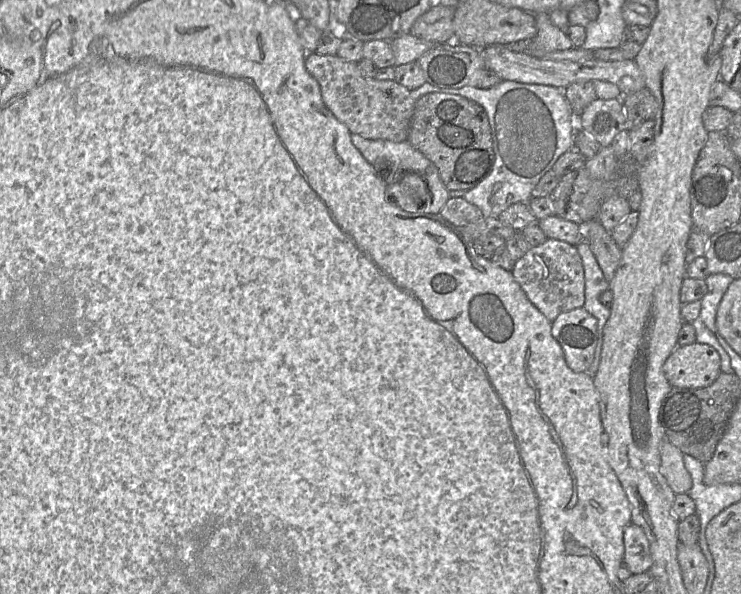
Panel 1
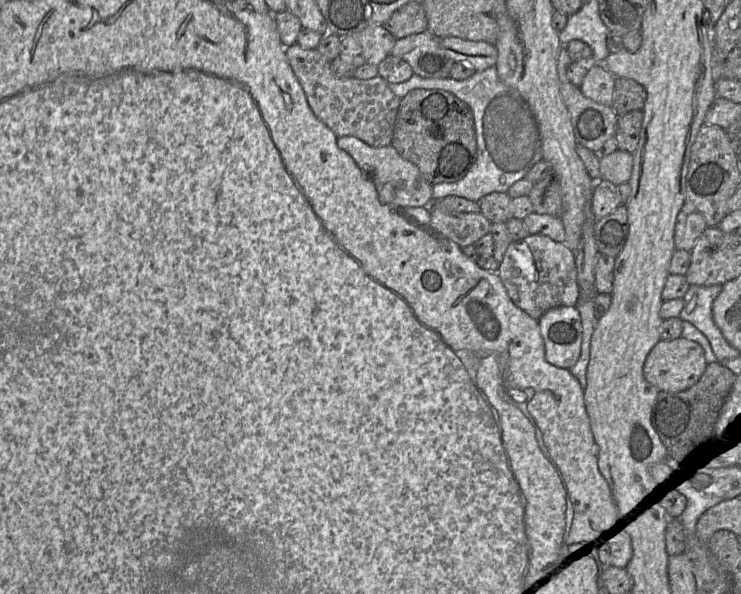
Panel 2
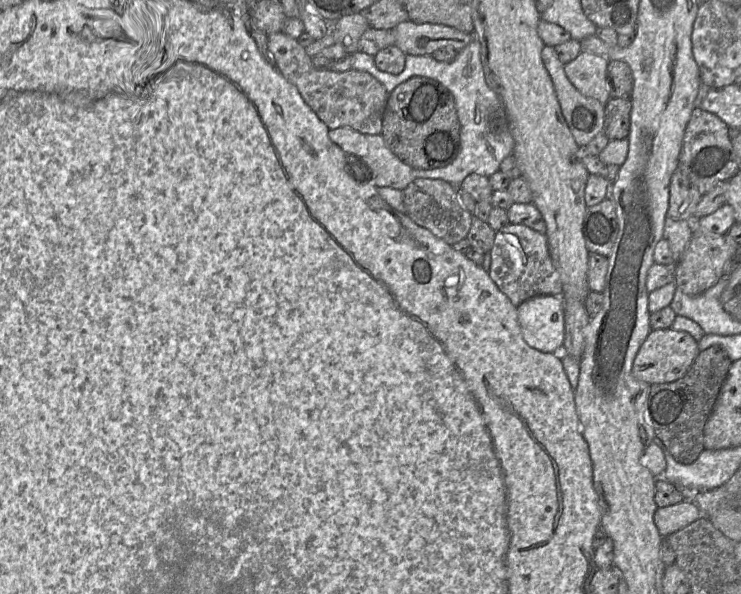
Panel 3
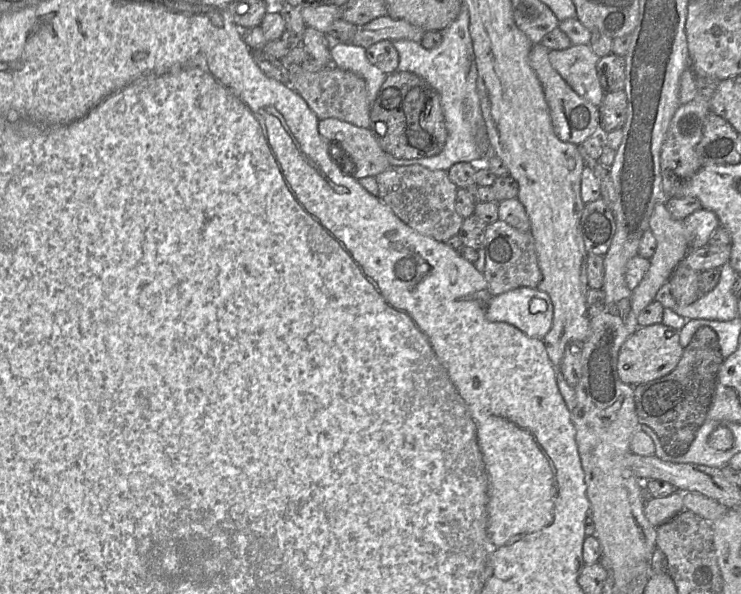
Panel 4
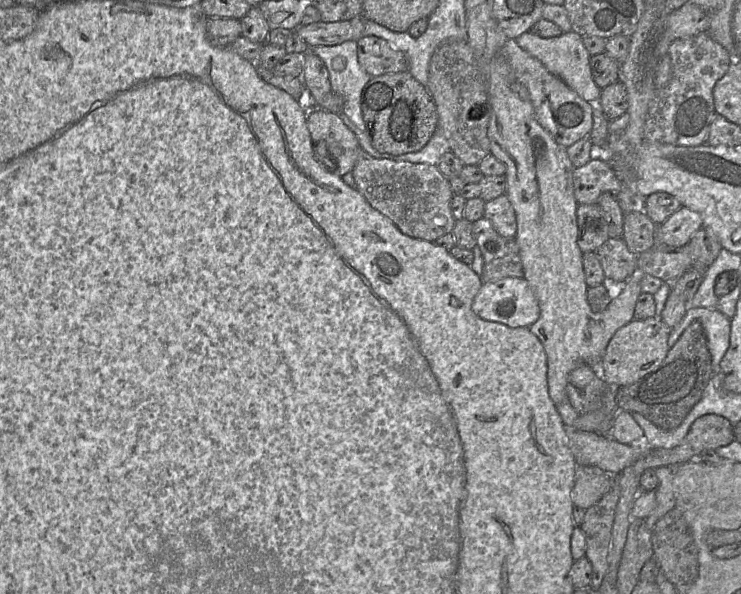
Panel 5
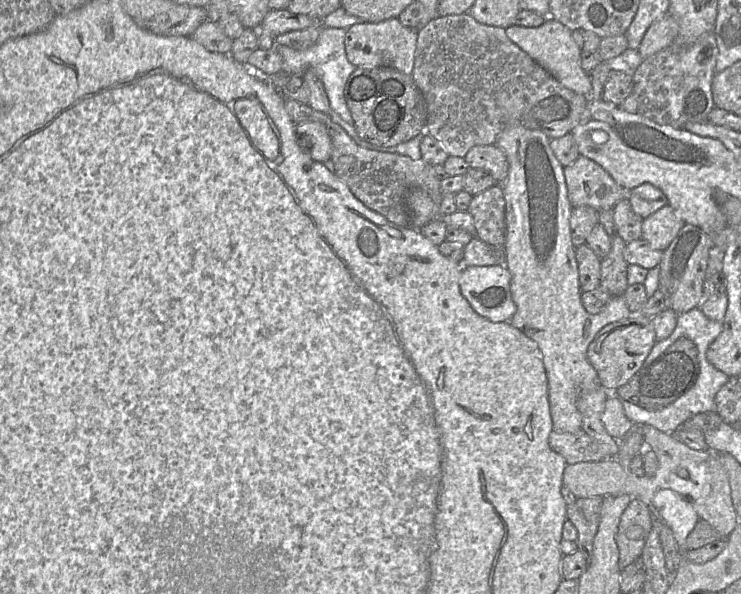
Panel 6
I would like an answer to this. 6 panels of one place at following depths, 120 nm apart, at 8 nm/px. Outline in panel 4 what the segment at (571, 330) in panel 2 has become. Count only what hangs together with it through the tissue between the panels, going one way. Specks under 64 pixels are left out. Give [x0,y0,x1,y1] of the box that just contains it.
[486,287,554,340]

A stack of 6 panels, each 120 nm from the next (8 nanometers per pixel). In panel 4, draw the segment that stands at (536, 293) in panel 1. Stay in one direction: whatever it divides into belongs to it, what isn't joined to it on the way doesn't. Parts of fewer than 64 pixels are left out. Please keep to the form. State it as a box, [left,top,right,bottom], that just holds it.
[485,220,543,296]

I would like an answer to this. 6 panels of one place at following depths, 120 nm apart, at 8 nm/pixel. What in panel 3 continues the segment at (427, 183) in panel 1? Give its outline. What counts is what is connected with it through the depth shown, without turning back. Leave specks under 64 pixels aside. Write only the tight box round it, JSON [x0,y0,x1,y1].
[328,127,415,191]

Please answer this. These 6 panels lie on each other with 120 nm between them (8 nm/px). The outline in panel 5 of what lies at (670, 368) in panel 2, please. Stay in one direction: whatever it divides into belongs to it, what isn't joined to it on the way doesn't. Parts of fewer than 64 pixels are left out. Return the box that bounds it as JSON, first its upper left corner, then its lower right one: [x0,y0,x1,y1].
[600,317,671,389]

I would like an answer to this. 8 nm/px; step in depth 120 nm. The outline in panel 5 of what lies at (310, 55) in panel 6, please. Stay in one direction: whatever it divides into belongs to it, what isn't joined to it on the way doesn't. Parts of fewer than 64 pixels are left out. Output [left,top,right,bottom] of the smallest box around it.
[309,41,370,130]

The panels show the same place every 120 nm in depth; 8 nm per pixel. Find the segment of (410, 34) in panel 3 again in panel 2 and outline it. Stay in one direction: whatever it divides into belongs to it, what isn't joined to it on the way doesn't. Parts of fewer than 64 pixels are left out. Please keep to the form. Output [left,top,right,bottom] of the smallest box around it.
[438,36,498,71]

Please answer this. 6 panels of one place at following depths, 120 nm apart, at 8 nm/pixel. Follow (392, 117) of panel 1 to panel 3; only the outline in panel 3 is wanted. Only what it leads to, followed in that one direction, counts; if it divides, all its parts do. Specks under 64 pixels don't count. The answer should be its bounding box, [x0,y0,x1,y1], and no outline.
[267,32,389,134]

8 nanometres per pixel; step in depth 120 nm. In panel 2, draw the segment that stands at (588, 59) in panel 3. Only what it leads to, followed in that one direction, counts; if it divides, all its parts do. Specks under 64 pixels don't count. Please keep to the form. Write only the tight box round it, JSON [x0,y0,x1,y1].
[579,62,615,105]

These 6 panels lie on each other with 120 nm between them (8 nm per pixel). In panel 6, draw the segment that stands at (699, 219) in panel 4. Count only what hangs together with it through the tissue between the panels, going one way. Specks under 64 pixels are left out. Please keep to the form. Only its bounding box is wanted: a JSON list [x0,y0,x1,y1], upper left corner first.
[641,205,685,250]

